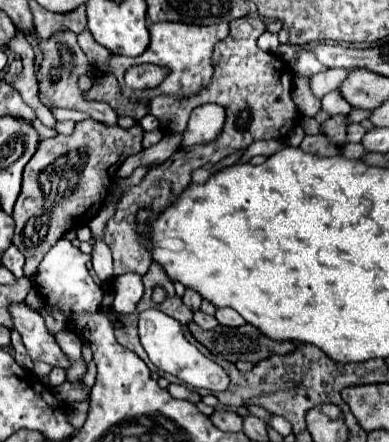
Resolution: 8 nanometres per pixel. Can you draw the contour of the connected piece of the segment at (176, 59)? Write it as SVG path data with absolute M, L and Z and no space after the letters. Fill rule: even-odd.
M156 22L156 24L150 24L148 26L150 30L150 44L148 48L144 50L144 54L136 56L136 58L130 58L130 56L118 56L118 54L110 54L110 60L108 60L108 74L114 74L118 84L120 84L120 90L126 98L154 98L154 96L160 96L160 94L168 94L168 96L174 96L174 98L190 98L194 94L198 94L202 88L206 88L212 80L212 74L214 74L214 68L212 68L212 48L216 42L224 40L228 36L228 24L214 24L214 26L196 26L196 24L172 24L172 22ZM134 64L158 64L158 66L168 66L170 68L170 74L168 78L154 90L142 90L142 92L136 92L136 90L130 90L124 86L124 72L134 66Z

